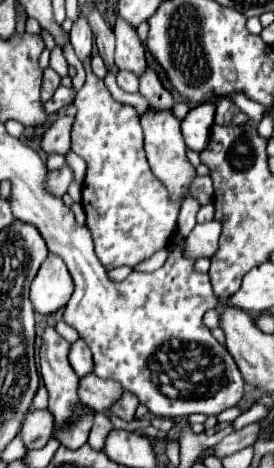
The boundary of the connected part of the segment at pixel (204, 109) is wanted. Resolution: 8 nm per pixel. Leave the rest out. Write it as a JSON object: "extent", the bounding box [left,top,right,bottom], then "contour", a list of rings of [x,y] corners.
{"extent":[181,102,215,152],"contour":[[[203,102],[203,104],[191,108],[189,114],[183,118],[181,134],[183,134],[185,146],[189,150],[201,152],[207,146],[211,126],[213,126],[213,116],[215,116],[215,104]]]}

